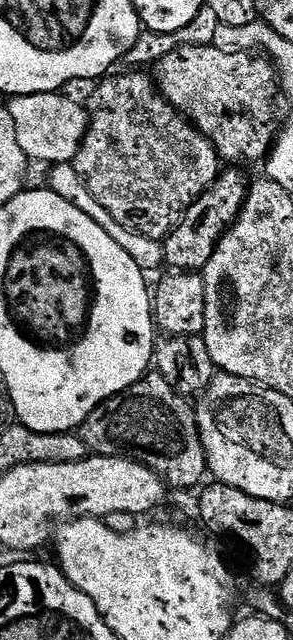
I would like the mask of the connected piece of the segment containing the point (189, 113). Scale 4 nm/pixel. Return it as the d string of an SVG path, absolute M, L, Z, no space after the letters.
M214 46L179 48L176 52L160 58L159 65L156 66L155 72L153 71L153 79L159 95L190 119L224 161L259 159L262 161L270 153L277 139L275 108L271 105L275 92L277 96L277 73L270 59L256 58L247 50L226 52Z

